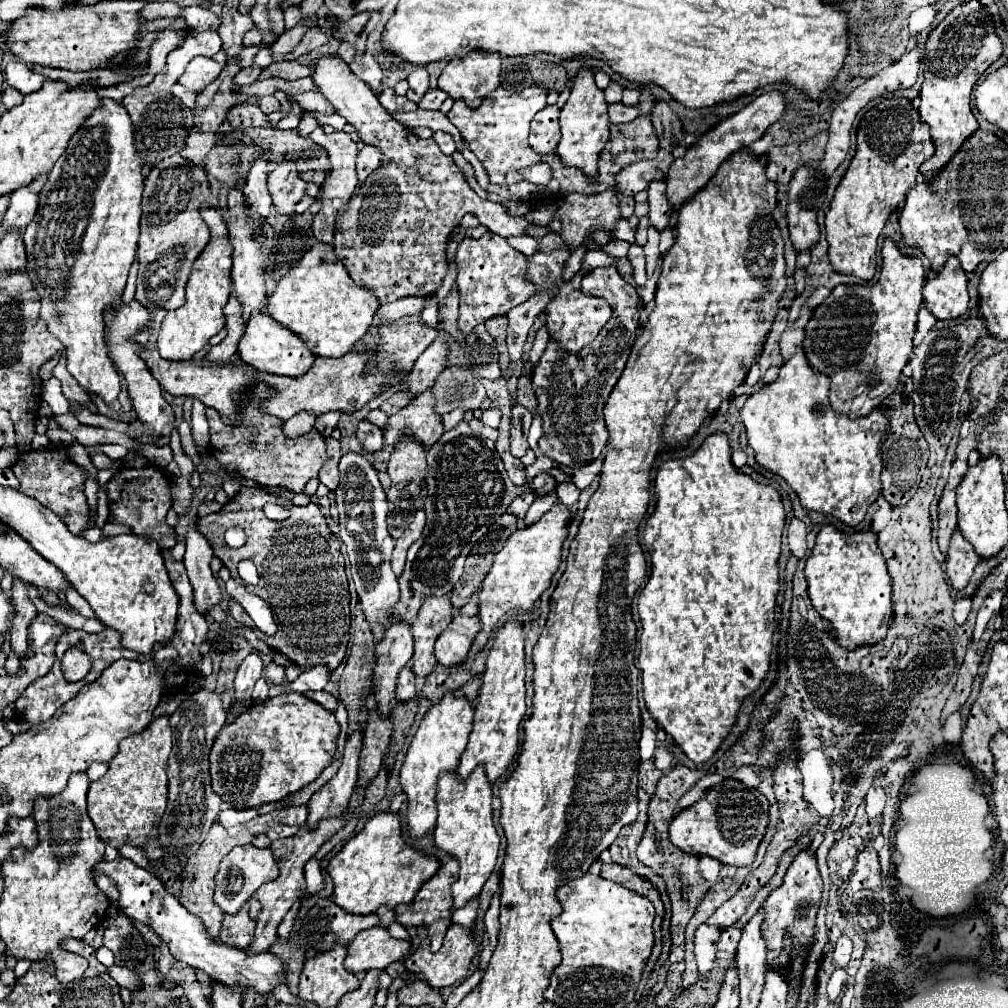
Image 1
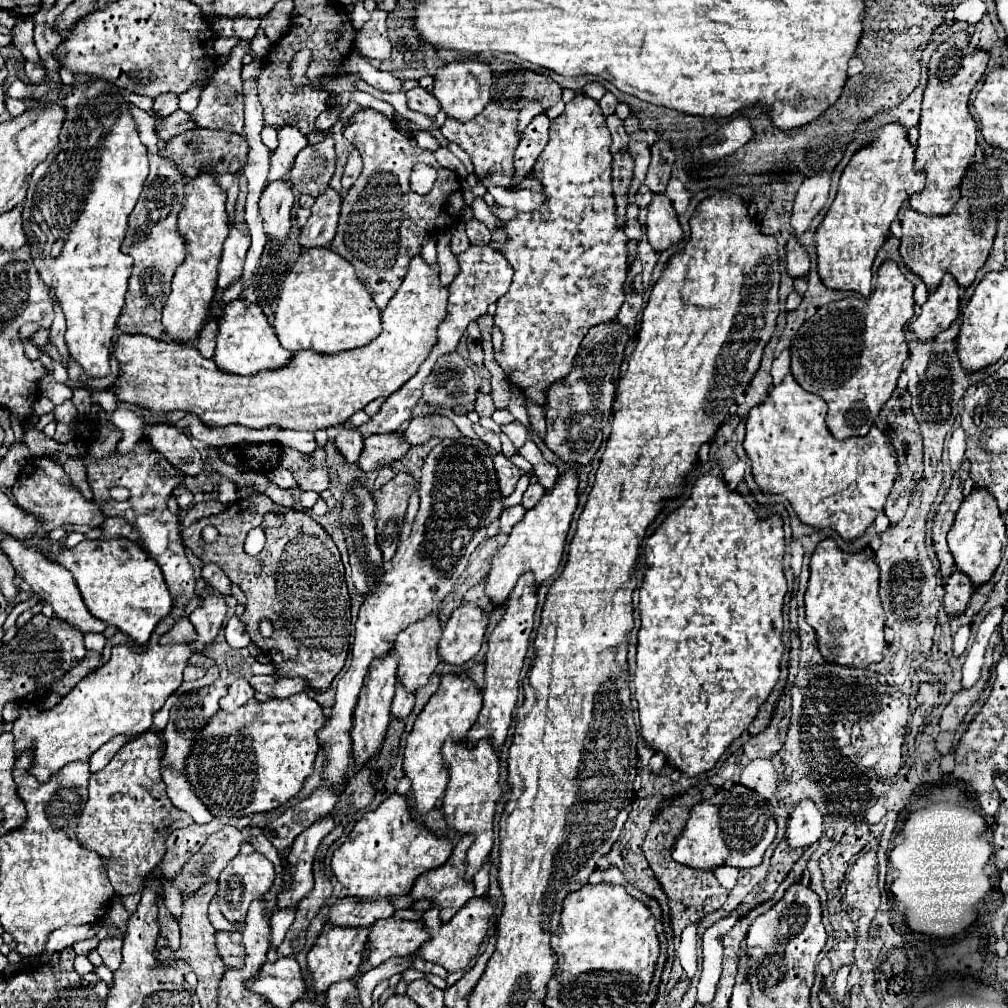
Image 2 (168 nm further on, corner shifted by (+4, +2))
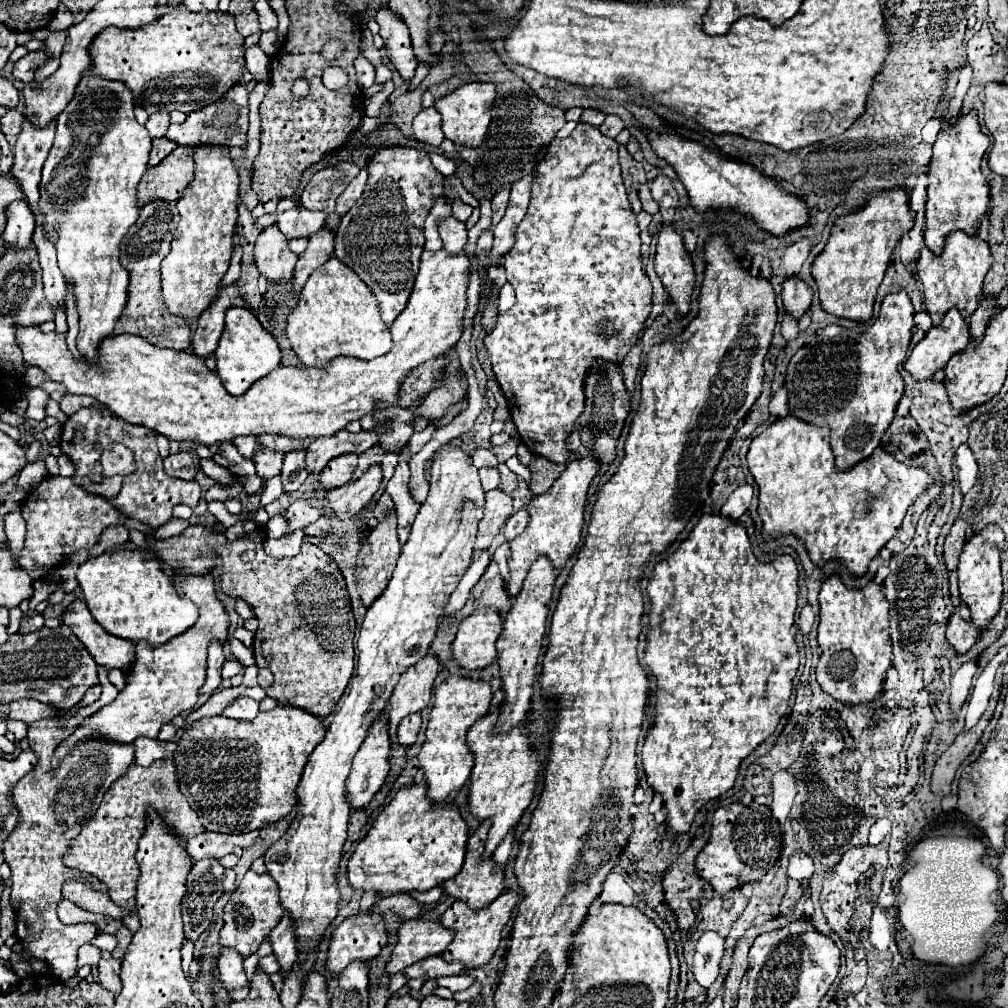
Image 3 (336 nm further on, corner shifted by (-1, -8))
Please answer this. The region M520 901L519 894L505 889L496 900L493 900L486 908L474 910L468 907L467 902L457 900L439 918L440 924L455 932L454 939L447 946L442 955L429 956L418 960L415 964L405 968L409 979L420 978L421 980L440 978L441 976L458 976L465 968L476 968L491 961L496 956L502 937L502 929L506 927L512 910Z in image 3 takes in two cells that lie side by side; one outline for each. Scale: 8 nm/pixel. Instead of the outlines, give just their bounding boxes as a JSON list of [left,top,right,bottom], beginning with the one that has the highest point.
[[439,889,520,968],[405,955,465,981]]

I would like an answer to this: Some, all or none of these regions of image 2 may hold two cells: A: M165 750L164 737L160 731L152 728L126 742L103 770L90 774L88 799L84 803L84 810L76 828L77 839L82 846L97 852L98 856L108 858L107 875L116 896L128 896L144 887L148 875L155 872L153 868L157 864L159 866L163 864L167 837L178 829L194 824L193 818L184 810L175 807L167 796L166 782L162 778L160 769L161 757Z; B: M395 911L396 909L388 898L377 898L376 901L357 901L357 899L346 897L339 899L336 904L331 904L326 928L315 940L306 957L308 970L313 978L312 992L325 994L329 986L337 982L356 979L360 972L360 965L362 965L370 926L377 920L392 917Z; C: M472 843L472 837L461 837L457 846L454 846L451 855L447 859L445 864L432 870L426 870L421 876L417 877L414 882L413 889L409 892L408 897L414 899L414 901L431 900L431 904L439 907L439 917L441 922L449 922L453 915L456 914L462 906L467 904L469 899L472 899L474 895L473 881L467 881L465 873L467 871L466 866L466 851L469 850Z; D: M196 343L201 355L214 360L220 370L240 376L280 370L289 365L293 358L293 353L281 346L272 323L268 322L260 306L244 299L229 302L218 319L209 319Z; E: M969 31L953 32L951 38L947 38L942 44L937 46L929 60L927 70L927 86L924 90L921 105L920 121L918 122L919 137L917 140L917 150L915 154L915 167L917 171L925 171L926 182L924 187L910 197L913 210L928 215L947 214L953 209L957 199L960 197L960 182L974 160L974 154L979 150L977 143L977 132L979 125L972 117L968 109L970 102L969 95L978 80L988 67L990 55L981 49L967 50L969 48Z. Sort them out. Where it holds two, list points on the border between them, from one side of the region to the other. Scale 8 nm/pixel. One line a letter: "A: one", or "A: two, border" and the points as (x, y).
A: one
B: two, border (326, 927), (329, 925), (342, 926), (344, 928), (369, 927)
C: one
D: two, border (218, 319), (215, 349), (212, 358)
E: one

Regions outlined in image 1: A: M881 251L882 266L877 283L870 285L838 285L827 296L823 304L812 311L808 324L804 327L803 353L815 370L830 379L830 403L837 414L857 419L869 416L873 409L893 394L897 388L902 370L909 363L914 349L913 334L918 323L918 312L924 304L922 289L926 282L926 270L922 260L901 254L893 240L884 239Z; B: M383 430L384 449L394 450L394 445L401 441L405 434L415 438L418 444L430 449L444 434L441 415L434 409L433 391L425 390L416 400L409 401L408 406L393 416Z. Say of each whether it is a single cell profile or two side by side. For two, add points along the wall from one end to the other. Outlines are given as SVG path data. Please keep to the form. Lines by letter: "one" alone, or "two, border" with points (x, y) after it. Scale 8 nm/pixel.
A: one
B: one

